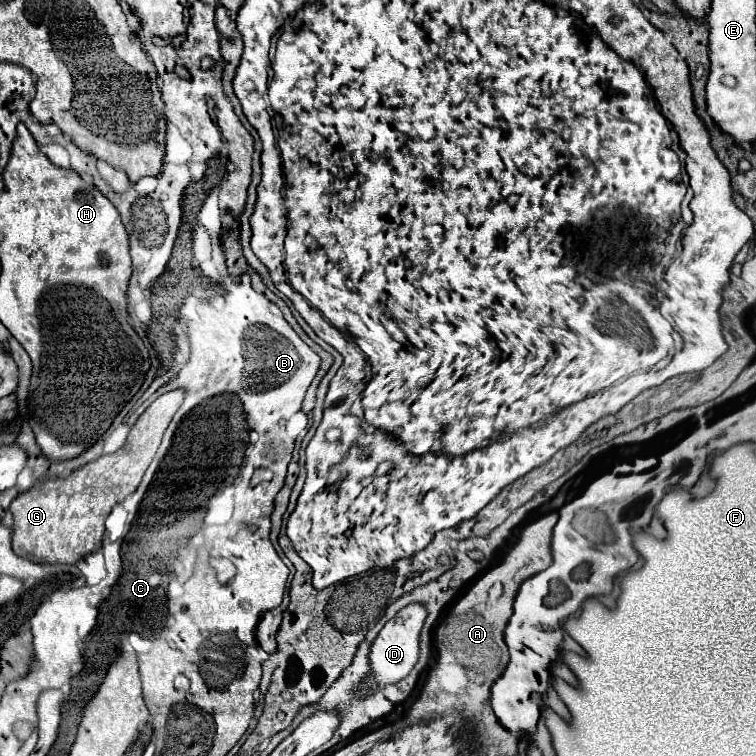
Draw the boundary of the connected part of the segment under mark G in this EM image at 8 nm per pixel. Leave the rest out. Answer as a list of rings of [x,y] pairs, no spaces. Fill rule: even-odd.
[[[170,391],[158,397],[130,429],[130,435],[122,449],[112,455],[104,455],[80,469],[76,469],[66,479],[48,479],[34,485],[26,493],[18,495],[10,511],[14,515],[12,525],[12,547],[20,557],[40,559],[44,563],[68,563],[76,565],[86,555],[102,547],[104,519],[110,515],[112,507],[124,501],[126,495],[134,493],[142,481],[144,471],[154,459],[162,435],[170,425],[174,413],[182,405],[184,391]]]

